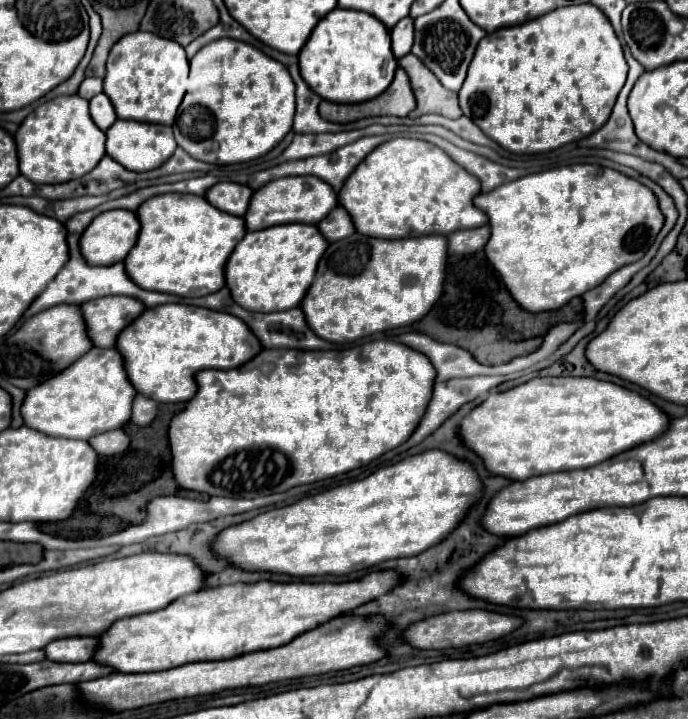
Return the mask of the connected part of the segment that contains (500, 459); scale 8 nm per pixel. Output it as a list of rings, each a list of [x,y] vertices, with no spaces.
[[[538,377],[538,379],[530,379],[518,387],[512,387],[508,391],[502,391],[502,393],[492,393],[486,401],[482,401],[478,407],[474,407],[462,421],[460,421],[460,439],[464,443],[464,447],[468,447],[470,451],[474,451],[482,461],[484,461],[484,467],[494,473],[494,475],[500,475],[500,477],[506,477],[510,481],[524,481],[528,477],[534,477],[534,475],[544,475],[544,473],[552,473],[552,471],[570,471],[570,469],[582,469],[582,467],[592,467],[592,465],[598,465],[618,453],[624,453],[640,443],[646,443],[646,441],[652,441],[656,439],[658,435],[662,435],[662,431],[666,431],[668,427],[668,417],[656,407],[652,405],[648,399],[640,397],[638,393],[634,391],[628,391],[616,383],[608,383],[608,381],[598,381],[598,379],[592,379],[592,377]]]

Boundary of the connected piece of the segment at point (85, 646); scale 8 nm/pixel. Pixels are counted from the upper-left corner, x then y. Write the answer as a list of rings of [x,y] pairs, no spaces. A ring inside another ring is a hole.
[[[64,637],[58,641],[50,641],[44,653],[46,653],[46,659],[50,661],[82,663],[92,659],[96,645],[98,645],[96,637]]]

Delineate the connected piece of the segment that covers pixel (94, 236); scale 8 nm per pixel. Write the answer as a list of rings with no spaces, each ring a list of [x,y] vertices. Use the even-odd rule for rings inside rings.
[[[114,209],[98,215],[82,233],[80,249],[88,265],[114,265],[124,261],[140,231],[136,213]]]

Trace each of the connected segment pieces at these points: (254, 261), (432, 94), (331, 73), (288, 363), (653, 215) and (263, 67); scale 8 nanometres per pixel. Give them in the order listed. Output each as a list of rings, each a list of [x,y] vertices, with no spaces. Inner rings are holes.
[[[304,223],[276,225],[246,233],[226,261],[226,287],[230,289],[232,299],[244,309],[258,313],[292,309],[294,305],[300,305],[306,295],[326,245],[322,233],[314,225]]]
[[[404,55],[398,59],[398,65],[408,73],[412,91],[416,95],[418,107],[410,113],[410,117],[420,117],[426,113],[438,113],[450,119],[462,117],[462,109],[458,107],[458,95],[454,91],[448,91],[442,87],[442,83],[418,61],[418,57]]]
[[[336,7],[332,9],[312,31],[310,39],[302,47],[300,55],[300,73],[304,81],[308,83],[314,93],[318,93],[322,99],[324,97],[340,97],[338,103],[362,103],[378,97],[394,79],[396,71],[396,57],[390,49],[390,31],[382,21],[378,21],[374,15],[364,13],[364,11],[352,11],[352,9],[342,9]]]
[[[368,341],[350,349],[332,349],[332,351],[302,351],[302,349],[262,349],[254,359],[248,363],[236,367],[236,369],[204,369],[194,375],[198,391],[186,403],[186,407],[176,413],[170,421],[168,427],[168,441],[170,441],[170,453],[172,453],[172,469],[176,483],[182,489],[206,493],[206,495],[216,495],[216,497],[234,497],[234,499],[254,499],[258,495],[272,495],[272,493],[282,493],[288,491],[290,487],[304,485],[304,483],[316,483],[320,479],[336,477],[340,473],[352,471],[360,465],[370,463],[372,459],[380,457],[382,453],[398,447],[404,443],[412,431],[418,427],[424,409],[430,401],[432,393],[432,383],[434,383],[434,367],[430,367],[430,361],[422,355],[416,353],[414,349],[396,343],[396,341]]]
[[[566,165],[532,173],[500,185],[490,193],[478,193],[474,205],[488,215],[490,241],[484,247],[488,261],[502,277],[514,301],[530,313],[560,309],[570,299],[600,285],[616,269],[638,261],[664,225],[664,215],[648,187],[598,165]]]
[[[218,39],[190,59],[188,91],[174,121],[174,137],[198,161],[246,163],[266,155],[284,139],[295,111],[295,85],[282,63],[244,41]]]

